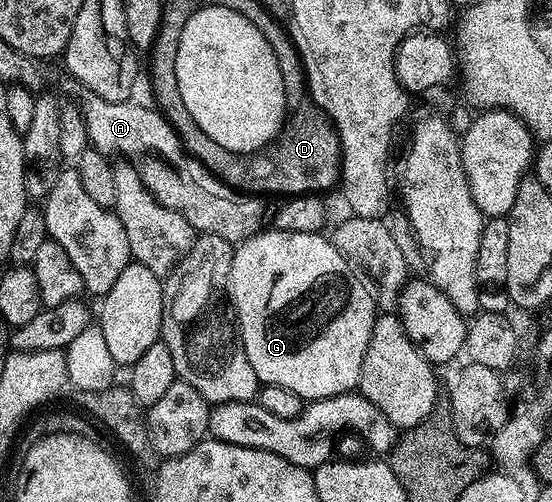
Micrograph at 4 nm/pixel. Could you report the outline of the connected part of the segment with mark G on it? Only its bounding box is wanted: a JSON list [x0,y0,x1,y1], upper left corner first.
[226,228,378,400]

